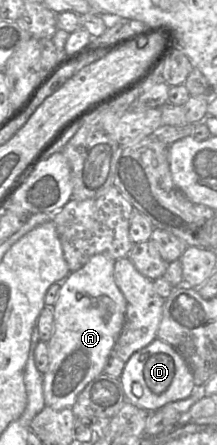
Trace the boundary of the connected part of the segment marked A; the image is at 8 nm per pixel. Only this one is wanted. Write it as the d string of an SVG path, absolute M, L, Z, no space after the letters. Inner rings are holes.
M104 254L94 255L81 269L71 272L61 283L57 301L53 306L53 334L47 343L49 364L47 371L43 374L45 404L52 409L71 408L87 384L104 373L110 353L122 331L127 303L114 279L115 261Z

